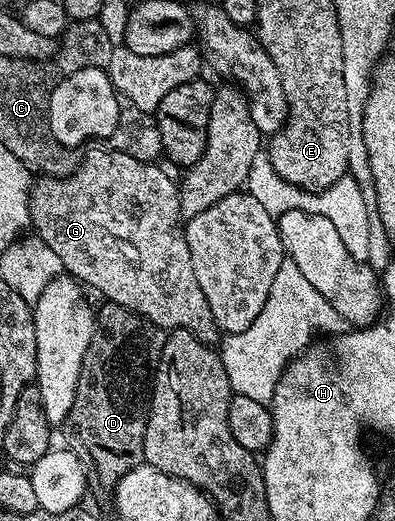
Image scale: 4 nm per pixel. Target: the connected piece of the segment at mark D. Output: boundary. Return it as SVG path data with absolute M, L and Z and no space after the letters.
M104 302L102 306L95 316L95 332L89 341L89 349L85 349L85 361L81 365L81 377L77 381L73 405L67 414L65 430L71 438L70 446L86 456L90 466L99 470L101 478L117 481L140 462L143 454L149 388L163 352L164 336L157 324L149 322L144 315L130 311L128 307L108 302Z

